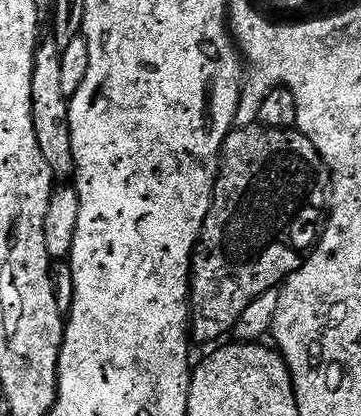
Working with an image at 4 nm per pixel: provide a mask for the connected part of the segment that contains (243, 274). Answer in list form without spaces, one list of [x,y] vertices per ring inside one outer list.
[[[262,125],[237,127],[226,137],[225,144],[220,144],[211,209],[205,218],[201,238],[193,249],[189,276],[191,335],[196,342],[198,339],[201,343],[216,344],[221,341],[216,339],[228,336],[243,314],[243,309],[247,309],[247,305],[251,305],[259,293],[280,288],[289,276],[305,264],[319,238],[323,212],[327,207],[327,192],[331,187],[330,176],[323,170],[321,162],[322,157],[312,139],[308,139],[304,131],[296,129]]]

